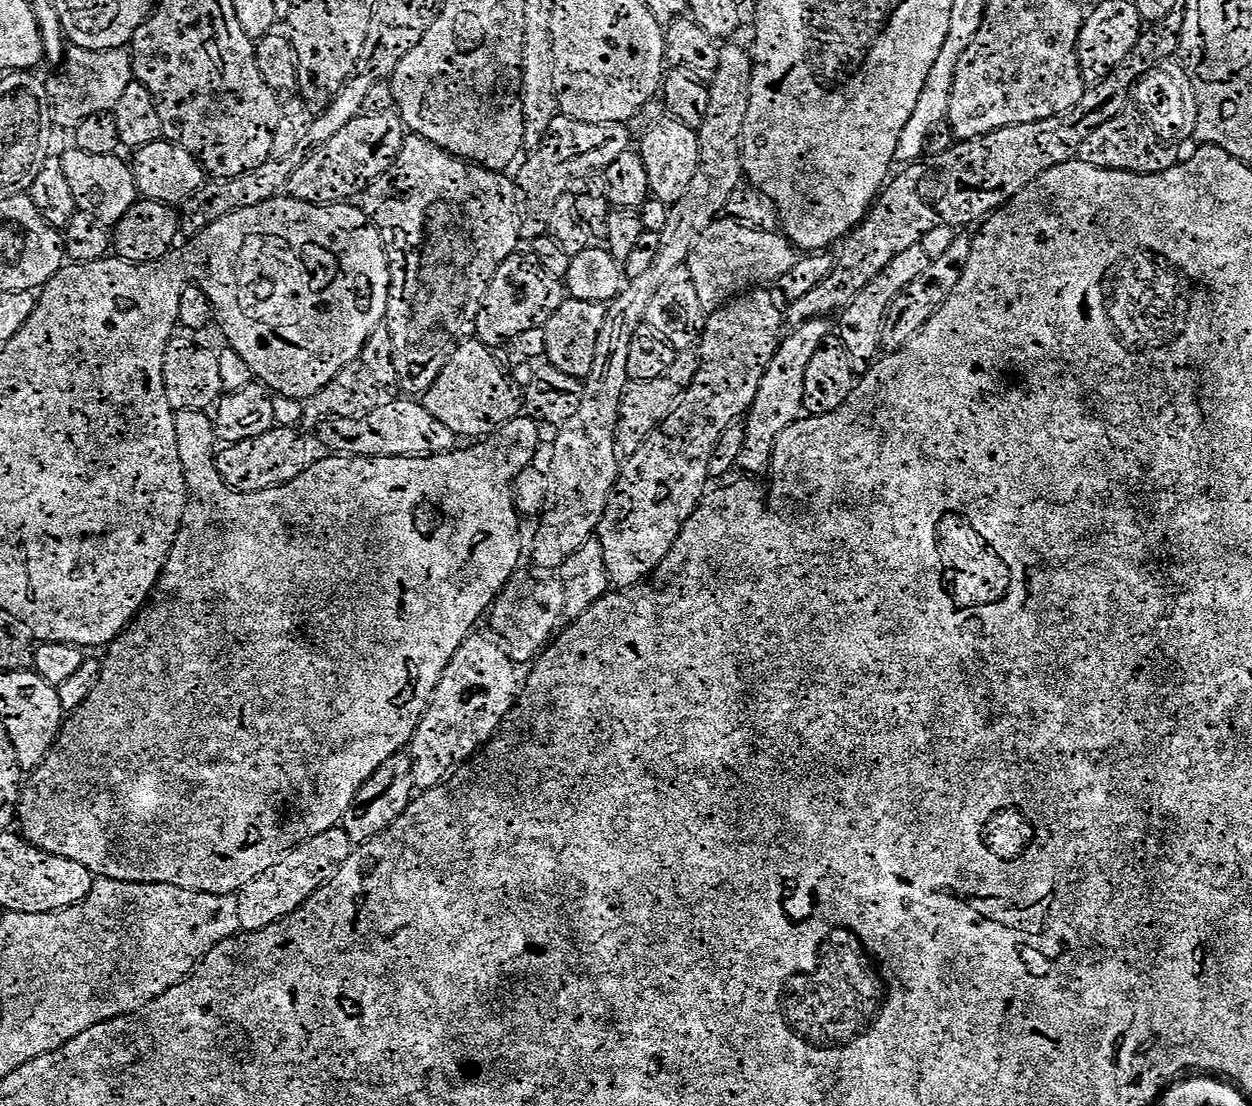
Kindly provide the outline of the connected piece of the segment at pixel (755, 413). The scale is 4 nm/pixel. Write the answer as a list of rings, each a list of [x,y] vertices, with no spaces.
[[[827,319],[811,320],[793,327],[792,333],[789,331],[781,339],[780,347],[766,368],[766,374],[762,376],[762,386],[758,386],[758,394],[746,417],[746,442],[738,465],[741,473],[744,471],[752,476],[760,476],[764,472],[765,475],[772,467],[772,455],[778,438],[782,438],[786,429],[805,415],[806,368],[810,366],[810,358],[814,358],[825,340],[829,339],[828,324]]]

